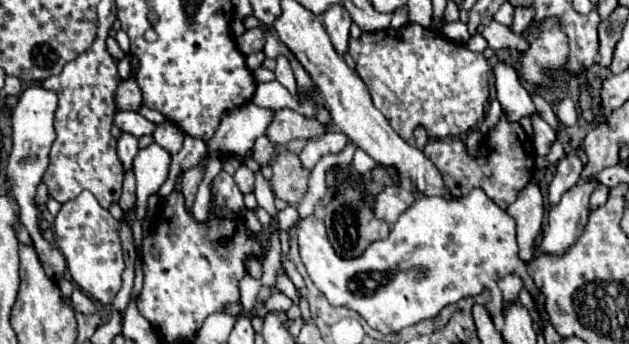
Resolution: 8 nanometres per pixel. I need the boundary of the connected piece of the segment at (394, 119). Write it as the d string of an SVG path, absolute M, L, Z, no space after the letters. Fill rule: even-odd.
M407 24L399 30L363 32L359 40L349 42L349 54L357 62L357 74L367 84L375 108L383 112L391 128L407 142L419 124L427 128L431 138L459 136L475 128L485 114L489 102L489 66L485 56L447 40L433 28ZM375 82L383 84L395 96L395 102L381 96ZM381 104L387 108L381 108Z

